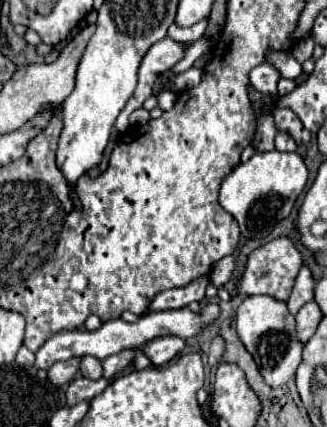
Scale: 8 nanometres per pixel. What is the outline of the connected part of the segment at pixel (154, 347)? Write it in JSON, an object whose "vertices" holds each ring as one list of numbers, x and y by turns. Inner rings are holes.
{"vertices":[[157,337,155,341,149,341,143,351,153,361,153,365,161,367,175,359,185,349,185,341,181,337]]}

